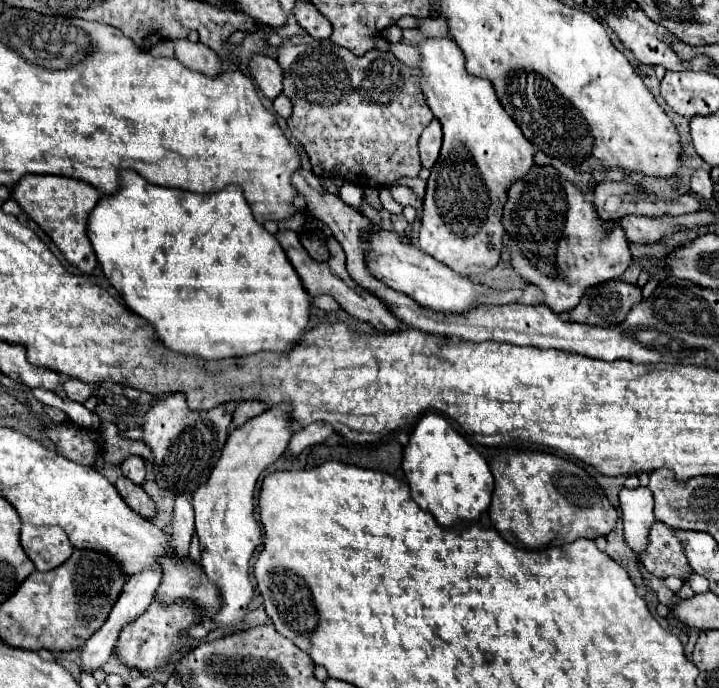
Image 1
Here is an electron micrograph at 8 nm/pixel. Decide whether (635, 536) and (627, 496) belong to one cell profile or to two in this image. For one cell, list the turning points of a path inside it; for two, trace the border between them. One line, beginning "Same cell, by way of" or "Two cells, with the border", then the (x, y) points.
Same cell, by way of (636, 528)

